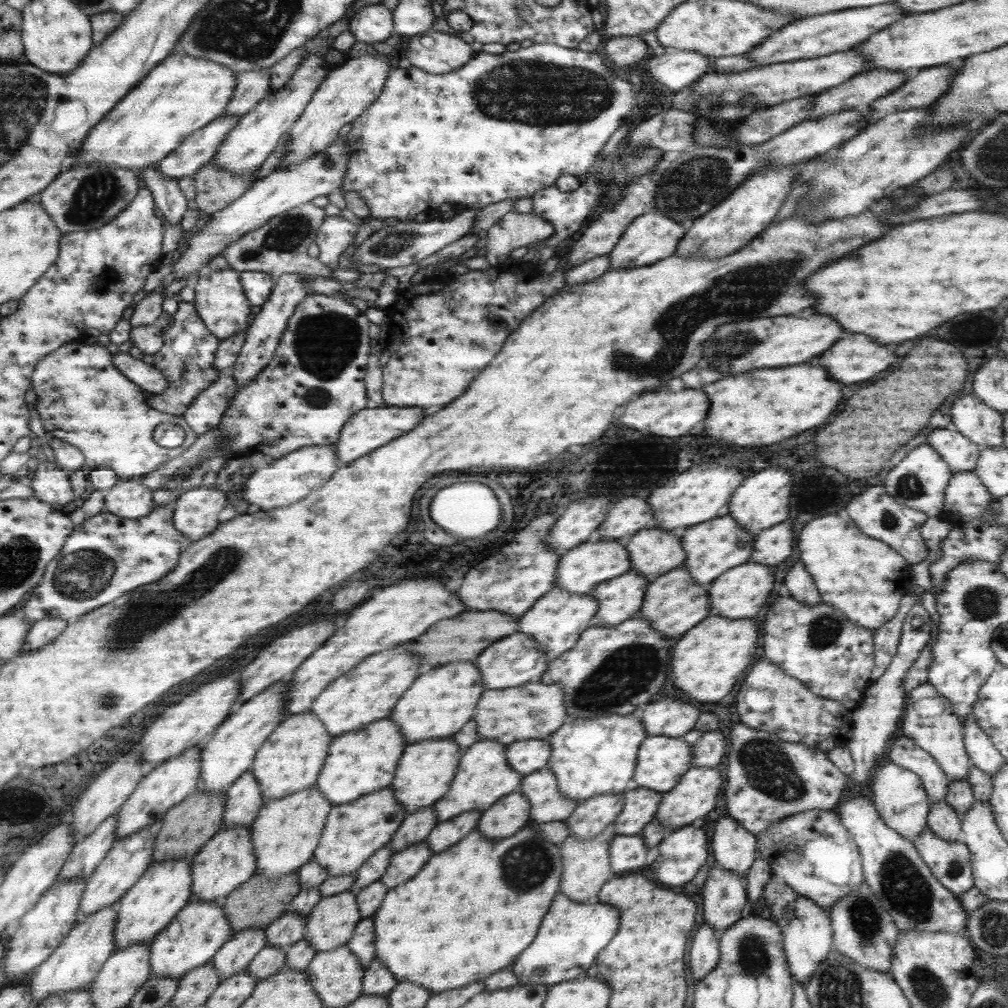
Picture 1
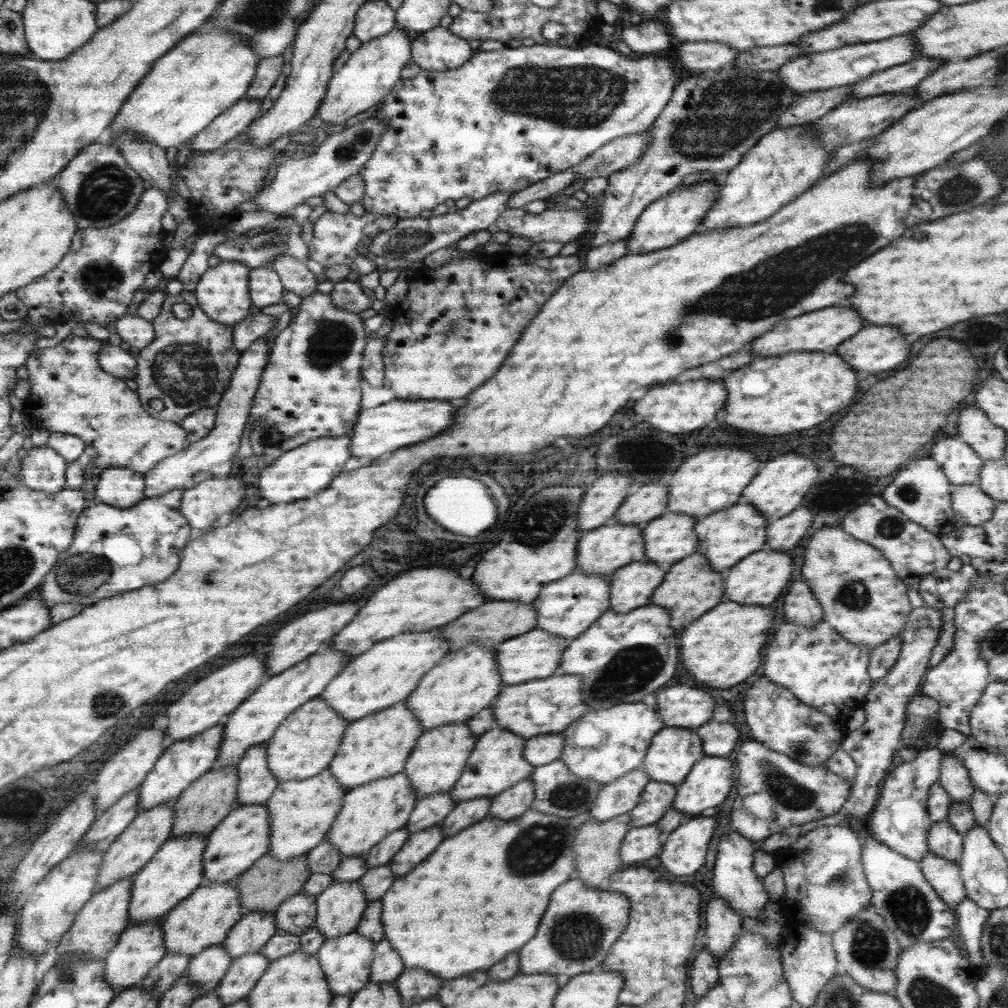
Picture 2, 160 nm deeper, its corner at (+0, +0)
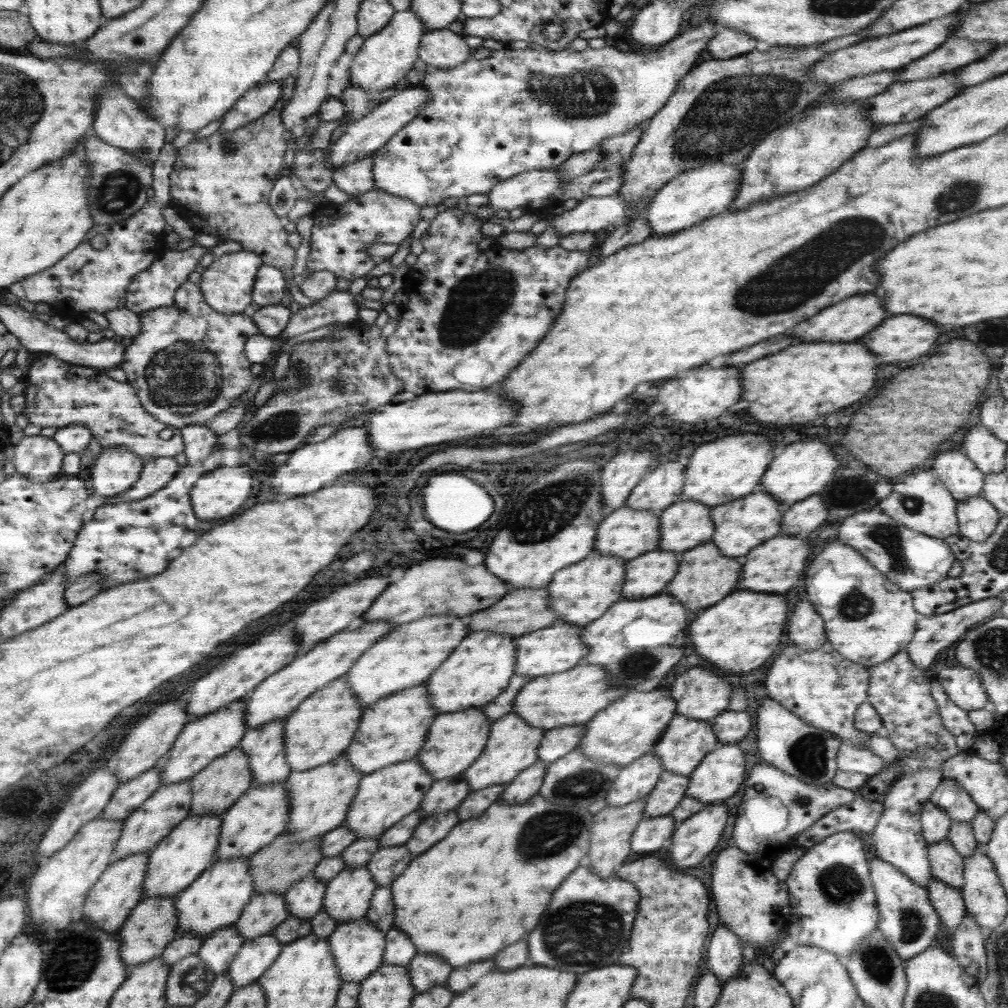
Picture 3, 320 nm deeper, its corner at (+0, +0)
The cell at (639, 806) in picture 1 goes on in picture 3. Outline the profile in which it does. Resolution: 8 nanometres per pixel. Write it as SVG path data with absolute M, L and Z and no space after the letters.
M661 771L657 782L644 797L642 817L656 817L669 815L684 797L688 777Z

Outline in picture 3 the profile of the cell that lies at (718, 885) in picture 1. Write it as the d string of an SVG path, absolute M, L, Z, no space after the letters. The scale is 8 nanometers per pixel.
M721 923L709 938L709 948L705 952L706 968L724 984L740 971L743 961L741 952L743 947L738 936Z

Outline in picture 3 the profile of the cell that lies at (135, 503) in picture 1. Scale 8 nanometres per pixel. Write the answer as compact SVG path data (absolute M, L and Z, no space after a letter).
M102 448L90 469L92 487L99 496L125 492L138 479L142 460L123 448Z

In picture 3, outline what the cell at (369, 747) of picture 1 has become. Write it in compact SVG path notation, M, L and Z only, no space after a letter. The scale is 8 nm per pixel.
M424 683L375 700L362 709L358 730L354 732L352 741L344 750L344 757L362 776L390 764L409 760L420 752L435 715L436 710L429 702Z

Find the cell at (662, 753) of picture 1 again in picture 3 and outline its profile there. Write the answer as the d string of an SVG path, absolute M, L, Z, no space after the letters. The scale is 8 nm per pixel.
M675 714L669 719L665 730L654 744L653 752L658 756L663 771L688 777L701 759L717 745L717 742L716 734L708 721Z

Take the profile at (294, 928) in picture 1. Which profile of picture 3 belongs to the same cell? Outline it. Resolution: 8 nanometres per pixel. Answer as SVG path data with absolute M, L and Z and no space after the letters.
M313 874L293 883L282 896L288 915L297 920L309 920L322 908L324 889L325 886Z

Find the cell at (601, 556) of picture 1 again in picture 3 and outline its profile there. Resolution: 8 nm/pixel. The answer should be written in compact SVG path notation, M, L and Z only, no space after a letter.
M625 506L613 509L600 520L593 540L593 548L602 555L616 556L624 561L635 558L644 552L658 548L658 514L650 510L632 509Z

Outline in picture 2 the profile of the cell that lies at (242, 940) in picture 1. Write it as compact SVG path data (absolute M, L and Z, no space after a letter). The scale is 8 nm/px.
M265 911L243 912L222 941L230 960L261 950L277 930L274 917L274 914Z

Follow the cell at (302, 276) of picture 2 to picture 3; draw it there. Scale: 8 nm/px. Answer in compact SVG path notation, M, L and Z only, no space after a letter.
M280 96L265 114L235 131L215 131L206 138L192 139L177 149L169 174L169 196L171 205L195 232L216 236L221 242L237 241L243 250L254 252L263 264L278 268L283 274L290 272L293 266L295 249L287 245L288 232L282 226L284 220L273 214L268 203L270 190L284 166L283 154L287 150L287 139L291 136L282 123L281 109Z

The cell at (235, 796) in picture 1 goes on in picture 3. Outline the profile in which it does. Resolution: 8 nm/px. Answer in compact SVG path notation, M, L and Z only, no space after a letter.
M275 719L247 729L239 740L236 748L245 752L248 758L252 784L280 783L288 777L290 768L285 762L282 735L285 719Z

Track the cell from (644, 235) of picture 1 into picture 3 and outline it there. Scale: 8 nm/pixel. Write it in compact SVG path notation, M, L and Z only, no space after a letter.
M723 163L704 164L699 168L687 168L668 180L647 203L646 216L650 235L668 235L678 230L700 224L703 219L728 210L738 195L741 172L739 166Z

